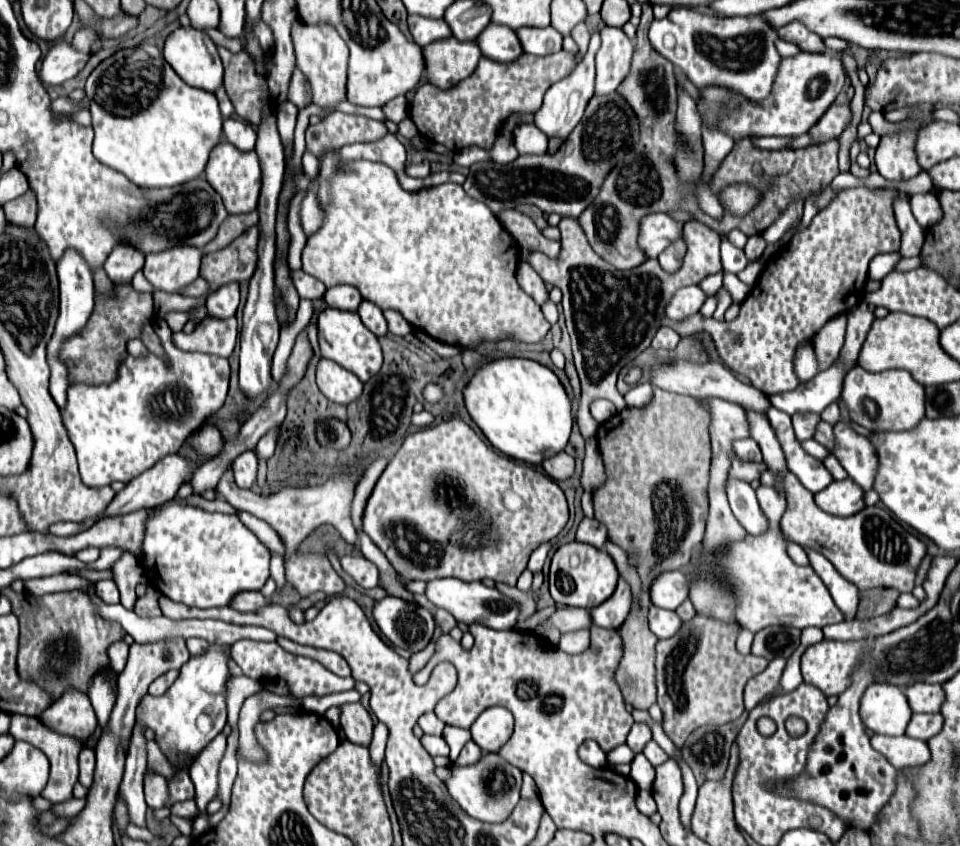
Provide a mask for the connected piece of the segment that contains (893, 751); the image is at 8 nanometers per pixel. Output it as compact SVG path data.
M874 734L870 738L870 744L874 750L886 756L886 760L896 768L906 766L922 766L930 760L928 744L910 736L882 736Z

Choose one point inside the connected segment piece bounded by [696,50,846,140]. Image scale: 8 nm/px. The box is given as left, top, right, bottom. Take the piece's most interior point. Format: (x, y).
(806, 84)

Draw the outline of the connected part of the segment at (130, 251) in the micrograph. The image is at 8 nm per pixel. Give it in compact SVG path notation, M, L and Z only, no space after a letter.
M130 244L114 246L108 260L104 262L104 270L112 282L130 282L132 276L138 270L142 270L142 266L144 266L142 250L130 246Z

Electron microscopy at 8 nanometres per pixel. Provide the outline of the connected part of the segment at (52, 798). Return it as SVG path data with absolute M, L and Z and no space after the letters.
M14 714L12 716L12 724L10 724L10 734L14 736L14 740L24 740L30 742L32 746L38 746L50 760L50 778L46 788L42 790L42 798L46 798L52 804L60 804L72 798L72 788L78 780L78 754L82 750L82 742L70 736L62 736L52 732L50 728L46 728L38 718L32 716L24 716L24 714Z

